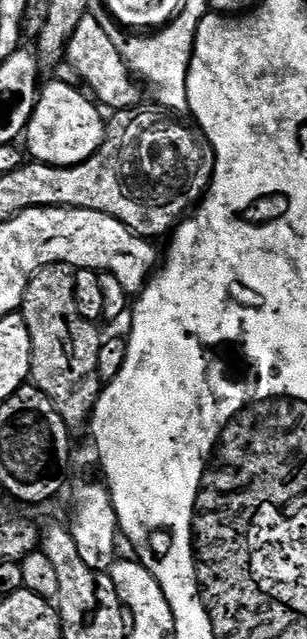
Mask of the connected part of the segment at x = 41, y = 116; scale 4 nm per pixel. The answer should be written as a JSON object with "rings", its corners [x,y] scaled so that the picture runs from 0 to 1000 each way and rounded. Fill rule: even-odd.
{"rings":[[[176,122],[166,124],[169,128],[166,131],[150,131],[140,130],[134,133],[130,142],[124,146],[121,156],[114,160],[114,169],[111,175],[101,180],[98,188],[88,191],[88,197],[81,200],[81,208],[78,208],[78,221],[85,219],[81,230],[91,233],[98,230],[98,238],[114,252],[124,252],[137,257],[166,257],[173,261],[241,261],[254,255],[274,255],[274,252],[287,247],[300,247],[300,241],[313,241],[313,235],[326,235],[326,228],[342,222],[345,219],[345,202],[352,199],[349,189],[339,186],[332,188],[332,180],[339,180],[336,171],[322,167],[316,161],[264,136],[254,139],[254,135],[244,135],[238,130],[215,130],[195,124]]]}

